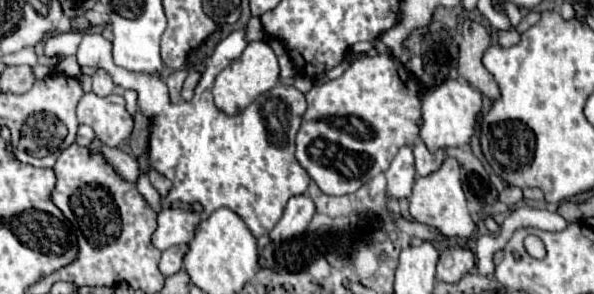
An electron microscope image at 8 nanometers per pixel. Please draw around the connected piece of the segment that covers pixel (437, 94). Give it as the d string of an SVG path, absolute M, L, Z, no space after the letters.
M445 80L445 84L431 88L423 94L421 98L421 128L419 136L429 148L429 152L435 152L437 148L447 148L447 146L467 146L469 138L473 134L475 118L481 110L481 94L463 80Z

